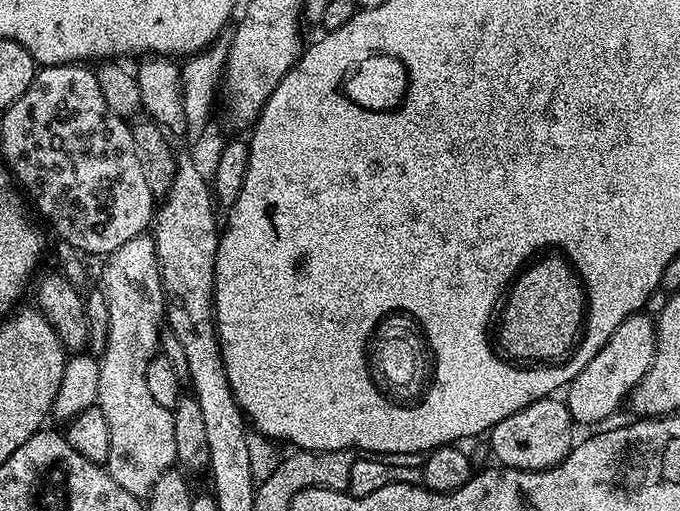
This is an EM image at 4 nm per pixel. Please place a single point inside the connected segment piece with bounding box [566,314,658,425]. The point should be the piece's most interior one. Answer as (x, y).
(618, 365)

